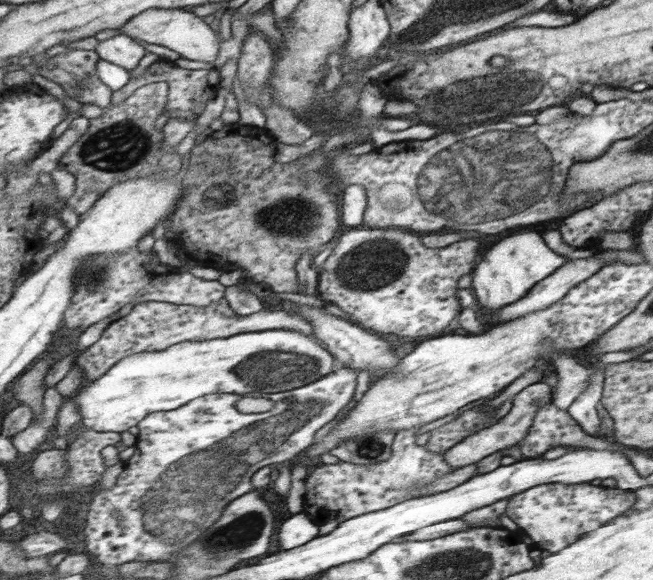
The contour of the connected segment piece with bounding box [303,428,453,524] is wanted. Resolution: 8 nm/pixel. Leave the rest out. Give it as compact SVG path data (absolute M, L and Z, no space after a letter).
M411 428L408 431L396 432L391 438L390 458L379 462L379 464L357 466L357 464L351 464L351 462L338 461L337 464L323 464L316 467L305 480L306 494L303 496L303 512L309 513L313 520L319 520L319 522L315 522L317 524L331 518L337 519L337 524L339 524L339 522L343 522L352 516L389 508L389 506L407 500L411 496L421 496L420 487L433 481L437 476L453 471L453 468L448 462L445 462L443 453L432 453L424 446L415 445L415 438L417 437L415 431L417 430L418 428Z

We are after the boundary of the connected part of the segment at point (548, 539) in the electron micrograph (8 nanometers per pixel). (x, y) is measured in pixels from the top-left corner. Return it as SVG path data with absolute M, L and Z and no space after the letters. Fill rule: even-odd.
M539 484L535 488L525 489L523 492L508 498L507 515L517 524L520 534L529 536L539 548L557 552L563 550L567 544L575 542L581 534L599 528L607 520L625 514L637 496L633 491L619 490L616 486L606 488L581 484Z

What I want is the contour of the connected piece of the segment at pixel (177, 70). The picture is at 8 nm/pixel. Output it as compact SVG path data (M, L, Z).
M159 59L147 68L145 73L131 79L121 90L117 90L112 96L112 104L123 104L138 88L153 83L169 83L169 101L167 101L167 106L163 111L163 114L167 113L169 119L179 116L183 120L195 120L203 112L207 102L213 100L213 97L217 98L217 94L221 90L219 70L217 68L189 70L178 67L174 62Z

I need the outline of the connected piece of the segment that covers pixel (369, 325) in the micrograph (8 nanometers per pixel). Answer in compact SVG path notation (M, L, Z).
M363 226L354 227L353 229L343 230L341 236L338 236L338 242L331 253L327 256L321 266L317 268L317 292L319 292L320 300L330 302L330 306L336 313L342 315L349 322L359 323L362 328L369 331L375 330L376 334L386 336L431 336L431 334L439 334L443 328L449 326L449 322L455 318L455 314L459 312L459 303L457 298L453 298L453 292L457 292L457 281L459 277L467 274L470 275L473 267L476 266L477 256L482 252L483 248L479 248L479 242L472 238L463 239L448 247L443 248L425 248L421 243L420 235L411 233L409 230L401 230L401 228L366 228Z

